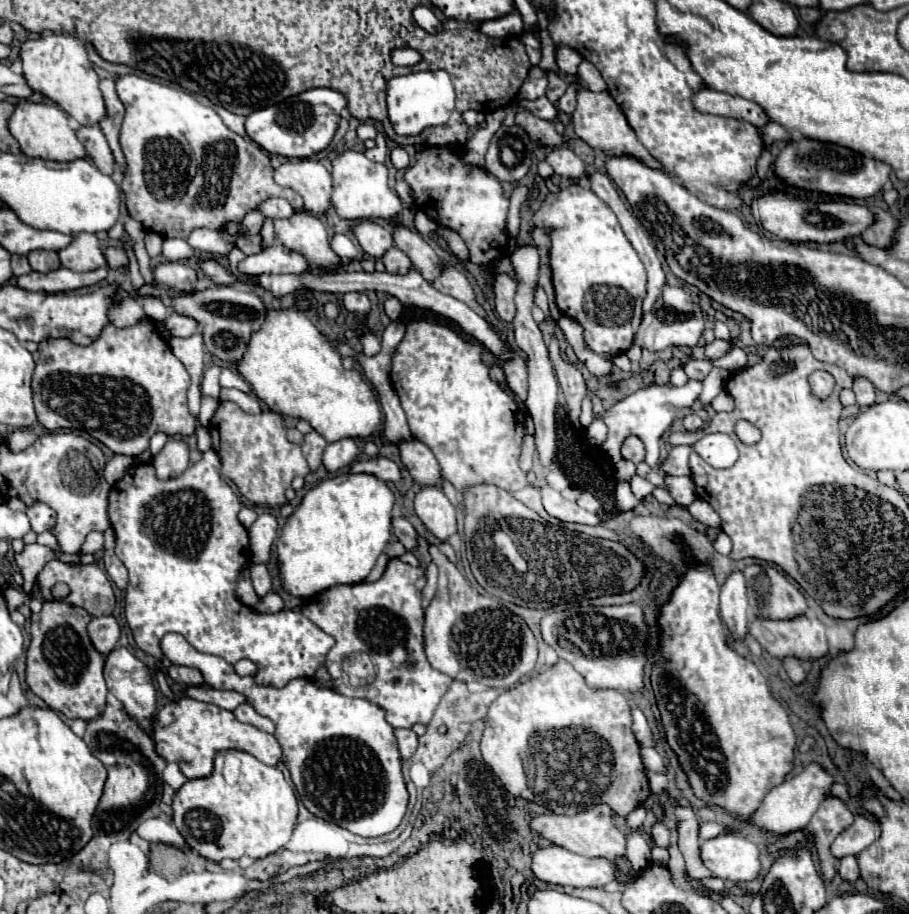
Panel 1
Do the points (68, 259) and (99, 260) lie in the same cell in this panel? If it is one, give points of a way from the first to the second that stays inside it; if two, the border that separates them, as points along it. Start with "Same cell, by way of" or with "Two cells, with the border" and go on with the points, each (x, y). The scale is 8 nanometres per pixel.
Same cell, by way of (97, 258)

